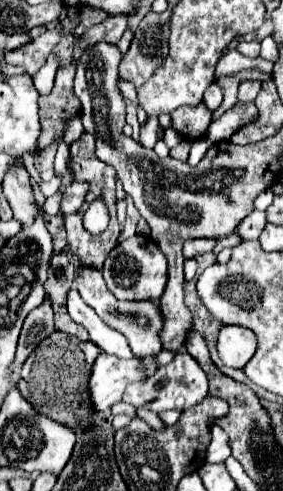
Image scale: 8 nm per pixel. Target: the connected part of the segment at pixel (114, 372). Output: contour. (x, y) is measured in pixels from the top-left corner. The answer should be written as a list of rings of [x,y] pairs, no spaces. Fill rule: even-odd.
[[[101,353],[93,365],[91,385],[89,385],[95,409],[107,411],[113,403],[121,401],[121,395],[127,389],[127,385],[143,379],[147,379],[147,373],[143,359],[139,355],[131,359],[119,359]]]

